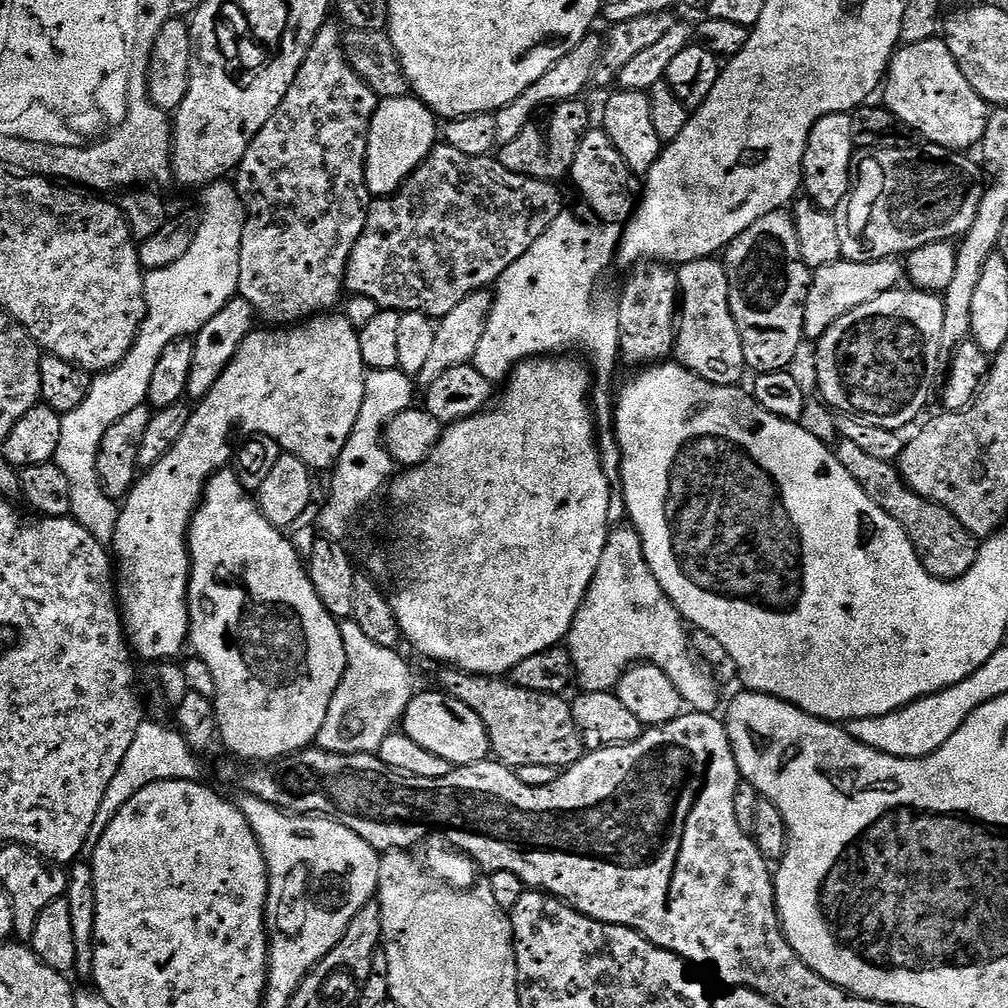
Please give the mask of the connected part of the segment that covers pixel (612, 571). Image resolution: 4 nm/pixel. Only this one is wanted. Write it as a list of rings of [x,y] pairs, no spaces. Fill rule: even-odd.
[[[616,526],[609,531],[602,558],[598,562],[598,570],[568,631],[566,647],[572,659],[575,683],[581,684],[579,687],[585,692],[613,691],[632,665],[653,664],[666,674],[666,678],[670,678],[670,682],[674,682],[678,694],[691,711],[715,713],[720,704],[717,681],[713,673],[705,670],[701,661],[694,655],[686,621],[672,599],[662,590],[658,578],[654,578],[646,562],[640,535],[631,526]]]

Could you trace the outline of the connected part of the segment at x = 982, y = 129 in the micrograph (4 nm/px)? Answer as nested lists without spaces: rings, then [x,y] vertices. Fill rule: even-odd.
[[[942,38],[897,47],[888,61],[883,92],[883,107],[902,118],[927,143],[967,153],[986,134],[990,105],[966,82],[966,74],[958,70],[958,62],[954,62],[954,54]]]

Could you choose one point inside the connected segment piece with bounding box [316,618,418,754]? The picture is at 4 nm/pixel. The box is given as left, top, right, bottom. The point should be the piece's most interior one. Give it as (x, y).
(376, 687)

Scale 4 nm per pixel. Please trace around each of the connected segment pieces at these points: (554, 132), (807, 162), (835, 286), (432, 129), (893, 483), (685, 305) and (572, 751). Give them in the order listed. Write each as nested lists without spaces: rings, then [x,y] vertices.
[[[577,98],[555,105],[553,112],[556,113],[548,120],[548,136],[544,136],[543,130],[535,128],[535,126],[524,128],[522,134],[518,134],[518,138],[514,142],[503,145],[499,149],[500,163],[505,164],[511,172],[517,172],[523,176],[533,176],[535,180],[560,182],[563,176],[565,179],[571,173],[578,146],[582,142],[585,132],[590,128],[588,108],[583,104],[584,102],[583,99]]]
[[[835,112],[824,116],[810,130],[806,142],[806,154],[804,155],[803,191],[808,191],[807,199],[824,212],[835,213],[836,207],[843,205],[850,195],[850,189],[854,183],[854,149],[852,147],[852,118],[847,112]]]
[[[840,259],[837,264],[815,269],[812,285],[804,303],[804,335],[809,341],[819,342],[850,310],[892,291],[905,279],[906,272],[899,259],[871,260],[870,262],[850,262]]]
[[[403,96],[397,100],[385,100],[379,105],[372,119],[370,134],[368,135],[368,157],[366,158],[366,182],[368,191],[373,197],[390,196],[400,189],[401,184],[412,175],[412,171],[431,154],[438,143],[438,117],[430,111],[422,101]]]
[[[845,439],[835,445],[834,451],[842,466],[846,466],[846,470],[854,478],[854,482],[862,486],[864,493],[882,511],[890,514],[890,518],[894,518],[894,522],[898,522],[902,530],[906,530],[922,566],[931,576],[957,578],[965,576],[970,566],[974,566],[978,551],[977,537],[971,536],[966,526],[962,526],[962,522],[958,522],[958,518],[950,514],[950,510],[922,498],[908,487],[895,463],[887,464],[882,462],[882,458],[865,454],[859,446],[854,446],[854,442]]]
[[[719,259],[695,260],[678,272],[682,307],[678,312],[675,359],[688,372],[711,384],[739,385],[746,373],[742,338],[730,310],[728,275]]]
[[[451,666],[440,671],[439,687],[451,699],[470,706],[482,718],[493,755],[501,763],[511,768],[538,765],[564,770],[584,755],[585,747],[580,731],[574,725],[571,703],[565,697],[530,691],[504,678],[474,676]]]

